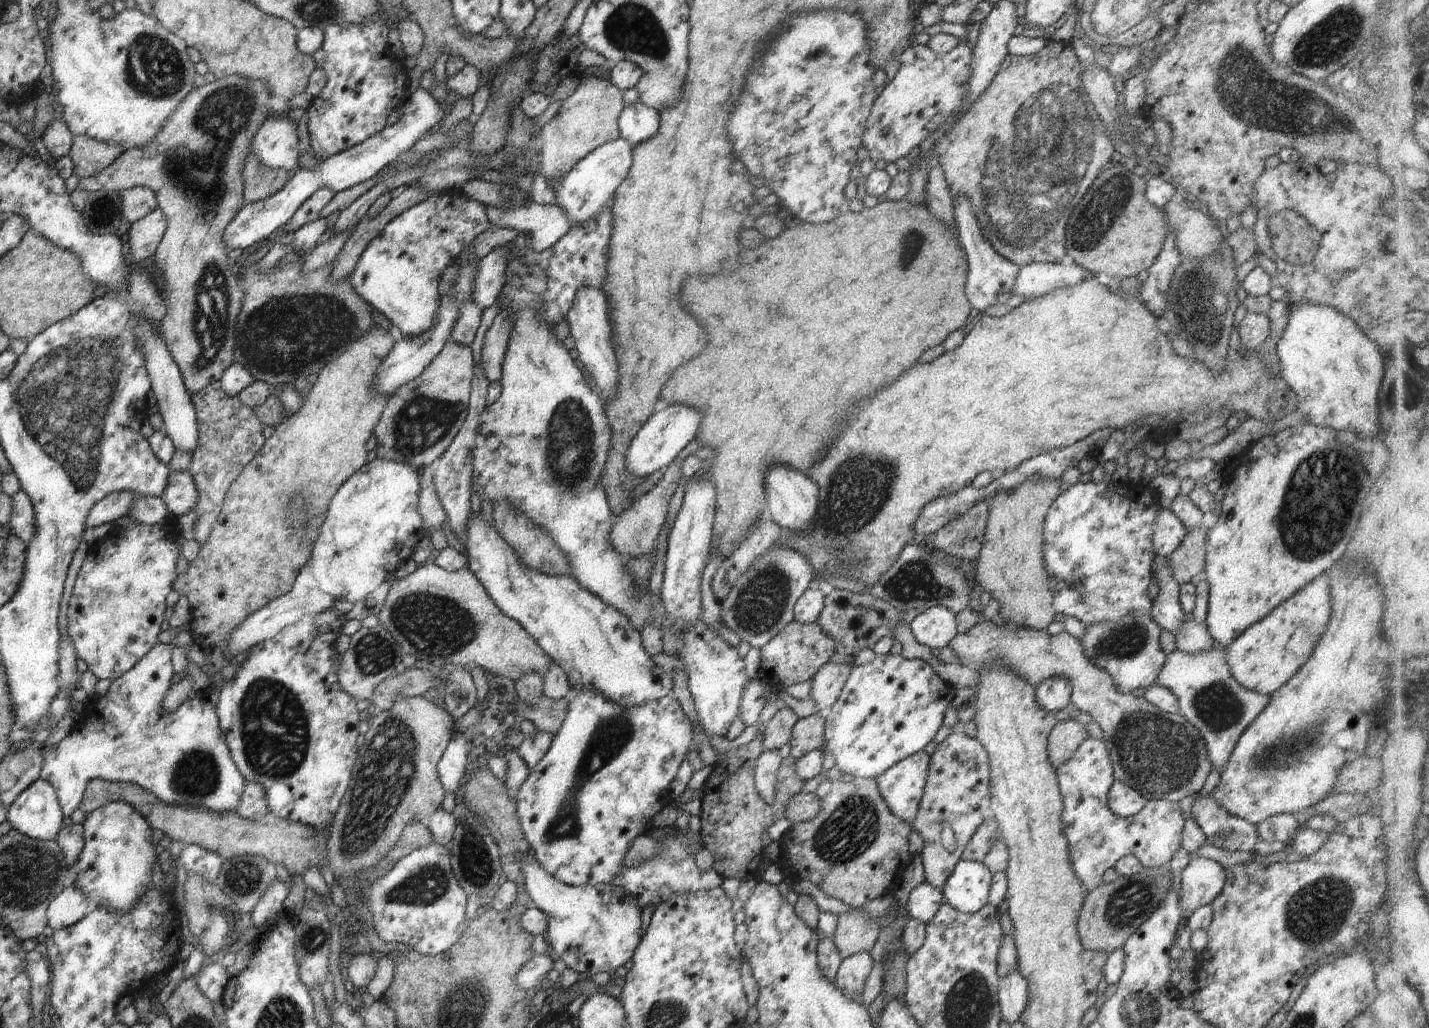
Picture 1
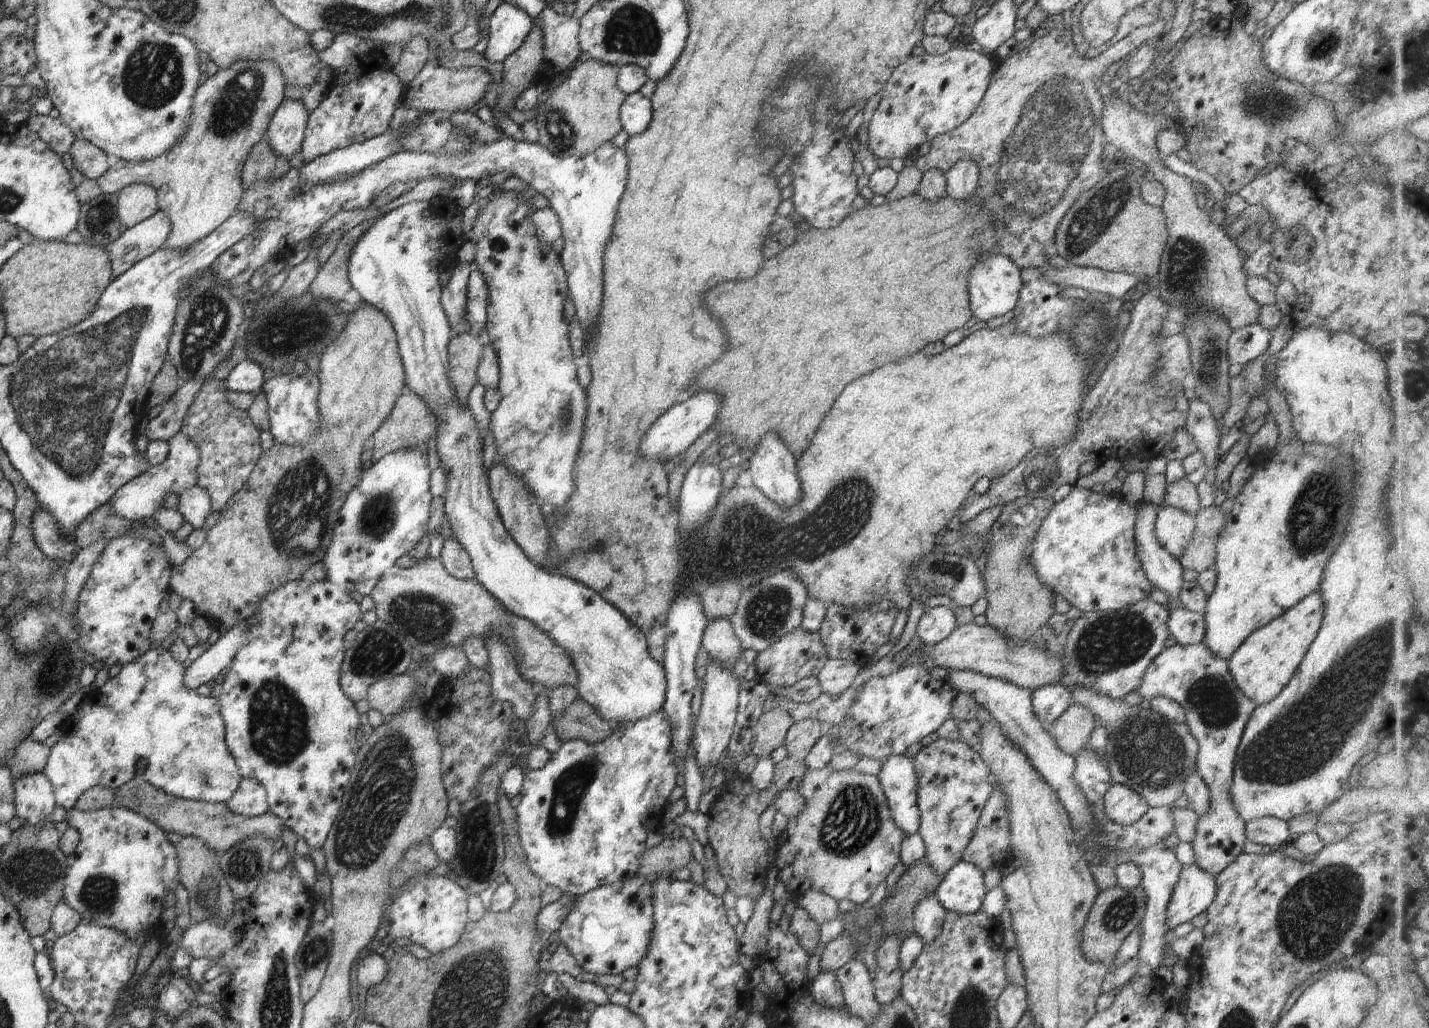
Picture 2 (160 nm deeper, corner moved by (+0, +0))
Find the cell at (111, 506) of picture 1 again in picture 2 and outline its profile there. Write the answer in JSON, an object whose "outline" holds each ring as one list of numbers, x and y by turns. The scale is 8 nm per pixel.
{"outline":[[178,431,167,443,169,455,162,464,151,466,147,471,117,489,116,494,108,502,117,515,131,522,150,518,164,508,164,499,168,493,181,495,185,490,197,485,197,468,201,456,196,444,181,431]]}

